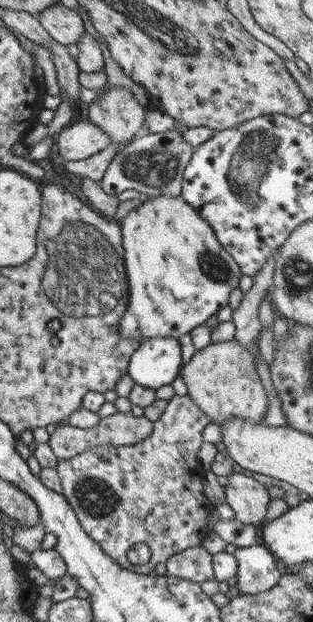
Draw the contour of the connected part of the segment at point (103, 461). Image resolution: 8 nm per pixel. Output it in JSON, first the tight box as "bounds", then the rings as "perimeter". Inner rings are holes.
{"bounds":[54,394,212,574],"perimeter":[[[188,394],[182,396],[174,395],[167,401],[159,418],[153,422],[153,428],[150,435],[143,440],[137,441],[132,445],[111,446],[109,444],[104,444],[101,446],[93,446],[85,449],[82,453],[76,454],[74,457],[57,460],[57,464],[54,468],[59,477],[61,494],[66,498],[70,507],[74,510],[77,520],[79,521],[81,528],[87,533],[87,536],[92,541],[95,541],[97,545],[100,546],[100,549],[112,559],[115,564],[121,565],[122,568],[129,569],[134,573],[151,574],[152,569],[157,563],[164,563],[171,555],[174,555],[174,553],[182,551],[183,549],[200,545],[202,538],[206,535],[208,527],[206,525],[206,519],[208,519],[208,514],[212,509],[212,504],[202,491],[203,474],[205,471],[202,469],[198,458],[196,458],[196,453],[198,453],[198,448],[200,447],[200,443],[202,443],[201,431],[203,427],[210,422],[211,419],[200,411],[200,408],[192,401],[192,398]],[[136,543],[144,543],[144,545],[148,547],[150,557],[147,563],[138,565],[128,562],[126,551],[128,551],[132,545],[136,545]]]}

